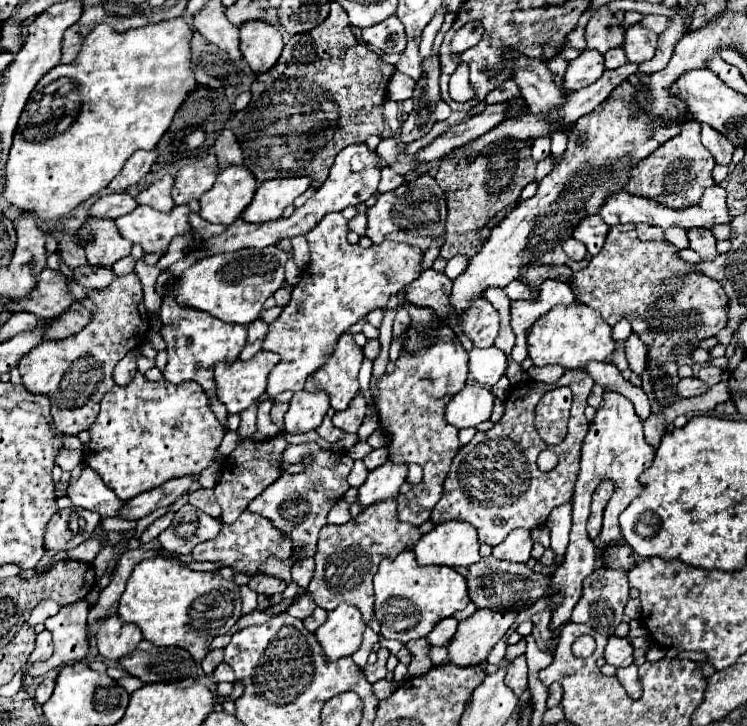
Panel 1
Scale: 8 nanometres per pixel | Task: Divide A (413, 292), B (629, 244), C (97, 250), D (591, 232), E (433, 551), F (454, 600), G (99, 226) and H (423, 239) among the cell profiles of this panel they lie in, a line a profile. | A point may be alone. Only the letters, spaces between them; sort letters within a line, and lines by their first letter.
A
B
C G
D
E
F
H

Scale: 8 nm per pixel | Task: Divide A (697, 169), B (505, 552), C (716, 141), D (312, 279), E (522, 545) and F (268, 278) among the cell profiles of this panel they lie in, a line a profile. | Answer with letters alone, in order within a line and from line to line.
A
B E
C
D
F

